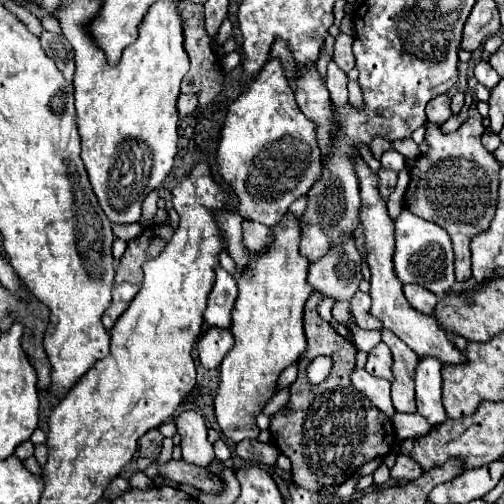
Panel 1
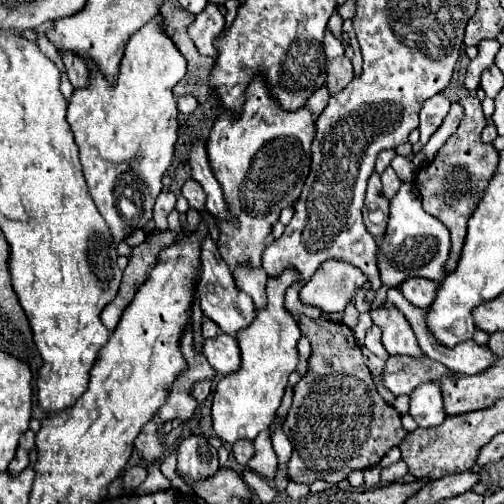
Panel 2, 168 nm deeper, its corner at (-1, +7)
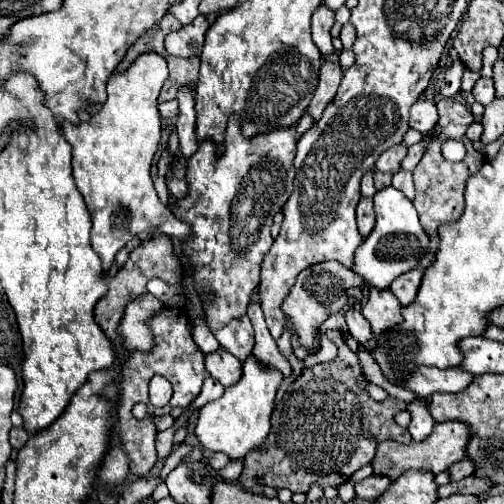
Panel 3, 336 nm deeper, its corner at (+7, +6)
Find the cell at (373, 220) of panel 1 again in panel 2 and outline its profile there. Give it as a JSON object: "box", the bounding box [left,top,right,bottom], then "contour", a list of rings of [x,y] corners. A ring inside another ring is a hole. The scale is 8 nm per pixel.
{"box":[386,287,496,375],"contour":[[[388,287],[388,291],[386,291],[386,303],[392,303],[400,313],[404,313],[404,317],[406,317],[408,323],[410,323],[410,327],[414,329],[414,335],[416,335],[416,339],[418,339],[418,343],[420,343],[420,349],[422,349],[430,359],[446,365],[450,371],[454,371],[454,373],[464,373],[464,375],[474,375],[474,373],[480,373],[480,371],[484,371],[486,367],[490,367],[490,365],[494,363],[496,357],[490,353],[490,349],[476,345],[472,339],[454,345],[452,349],[450,349],[450,347],[444,347],[444,345],[430,333],[430,329],[428,329],[428,325],[426,325],[426,311],[420,309],[420,307],[414,307],[414,305],[402,295],[400,287]]]}

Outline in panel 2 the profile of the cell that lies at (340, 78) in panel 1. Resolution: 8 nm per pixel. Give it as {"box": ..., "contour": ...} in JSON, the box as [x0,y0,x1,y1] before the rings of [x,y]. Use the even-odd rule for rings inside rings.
{"box":[324,31,344,59],"contour":[[[326,31],[326,35],[324,35],[324,53],[326,53],[326,59],[334,59],[338,55],[344,55],[342,41],[338,41],[330,31]]]}

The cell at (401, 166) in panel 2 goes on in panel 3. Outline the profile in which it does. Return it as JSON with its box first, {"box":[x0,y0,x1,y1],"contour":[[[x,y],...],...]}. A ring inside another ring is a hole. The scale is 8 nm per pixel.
{"box":[392,170,416,200],"contour":[[[402,170],[394,172],[392,186],[400,188],[400,192],[402,192],[404,196],[408,196],[410,200],[414,200],[414,194],[416,194],[416,192],[414,192],[414,184],[412,184],[412,174],[410,174],[410,172],[402,172]]]}

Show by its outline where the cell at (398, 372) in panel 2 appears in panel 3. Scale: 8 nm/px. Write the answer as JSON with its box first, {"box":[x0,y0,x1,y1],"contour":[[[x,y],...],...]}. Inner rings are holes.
{"box":[404,366,474,398],"contour":[[[422,366],[418,370],[418,374],[410,376],[408,384],[404,384],[404,386],[414,390],[416,394],[428,398],[434,392],[462,392],[464,388],[470,386],[472,380],[474,380],[474,376],[468,374],[466,370],[462,370],[460,366],[446,368],[446,370]]]}

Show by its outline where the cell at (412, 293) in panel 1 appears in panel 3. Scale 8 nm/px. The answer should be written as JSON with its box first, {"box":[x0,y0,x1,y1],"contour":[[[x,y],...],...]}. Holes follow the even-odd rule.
{"box":[390,268,422,306],"contour":[[[414,268],[402,276],[398,276],[392,284],[390,290],[394,292],[394,296],[400,300],[402,306],[406,306],[408,302],[414,302],[416,292],[420,288],[420,280],[422,280],[422,268]]]}

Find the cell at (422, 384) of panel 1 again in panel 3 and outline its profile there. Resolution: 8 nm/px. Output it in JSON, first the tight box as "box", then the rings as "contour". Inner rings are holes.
{"box":[408,402,434,442],"contour":[[[414,402],[414,404],[408,404],[408,412],[412,414],[412,422],[410,422],[408,430],[414,438],[414,442],[426,440],[434,428],[434,420],[432,420],[428,408],[422,402]]]}

